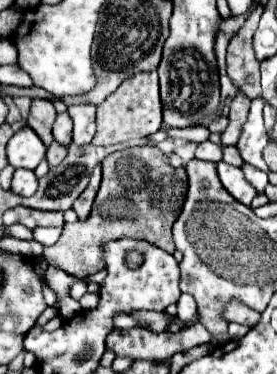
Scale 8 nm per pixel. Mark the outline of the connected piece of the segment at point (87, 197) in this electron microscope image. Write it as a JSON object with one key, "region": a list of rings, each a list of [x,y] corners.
{"region":[[[95,166],[91,178],[89,178],[89,186],[87,190],[81,194],[81,198],[77,198],[77,202],[73,202],[73,210],[75,214],[83,220],[89,216],[91,212],[91,206],[93,206],[93,200],[97,196],[97,190],[99,190],[99,182],[101,182],[101,166]]]}

